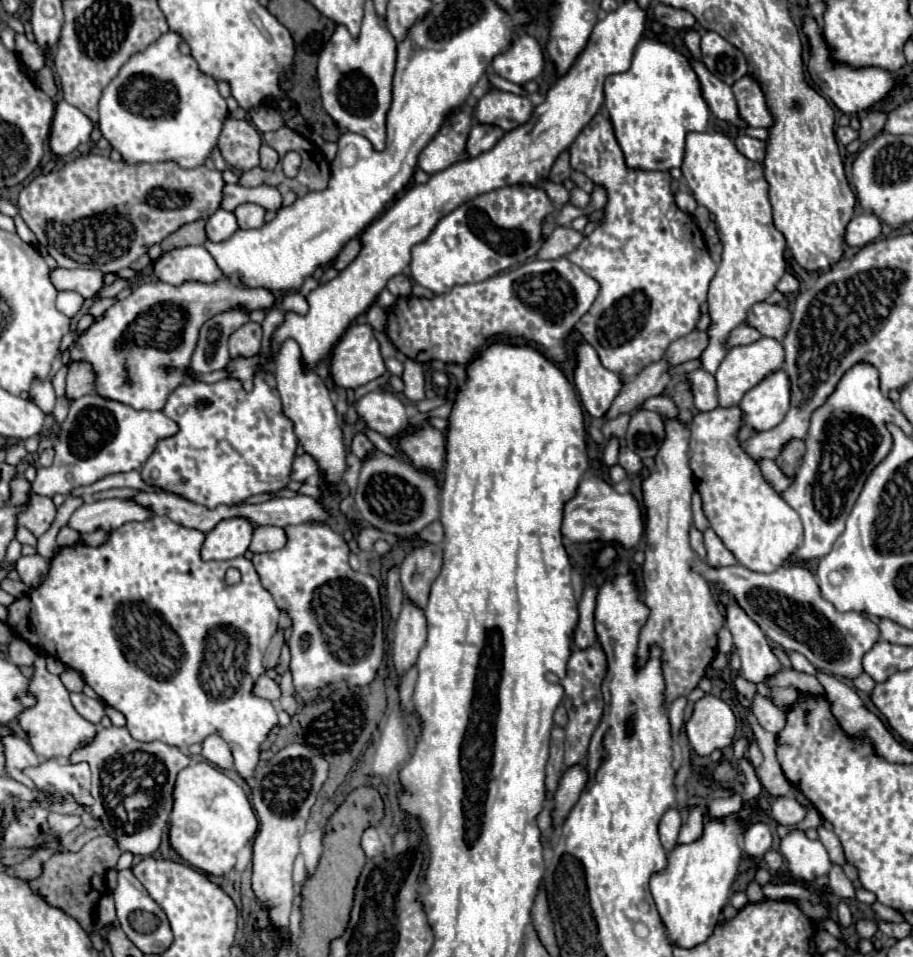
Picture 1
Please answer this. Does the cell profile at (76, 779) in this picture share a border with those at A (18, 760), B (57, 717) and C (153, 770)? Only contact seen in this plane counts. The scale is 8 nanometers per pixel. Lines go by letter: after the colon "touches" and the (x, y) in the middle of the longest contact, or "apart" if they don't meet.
A: touches (31, 778)
B: touches (54, 758)
C: touches (90, 779)

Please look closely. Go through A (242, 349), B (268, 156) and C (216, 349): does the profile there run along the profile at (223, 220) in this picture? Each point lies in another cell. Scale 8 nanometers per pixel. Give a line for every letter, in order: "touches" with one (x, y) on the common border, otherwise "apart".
A: apart
B: apart
C: apart

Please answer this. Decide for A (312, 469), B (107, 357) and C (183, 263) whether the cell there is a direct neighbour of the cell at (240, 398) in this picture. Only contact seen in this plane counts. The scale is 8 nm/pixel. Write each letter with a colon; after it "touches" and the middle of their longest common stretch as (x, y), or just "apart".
A: touches (291, 468)
B: touches (171, 392)
C: apart

